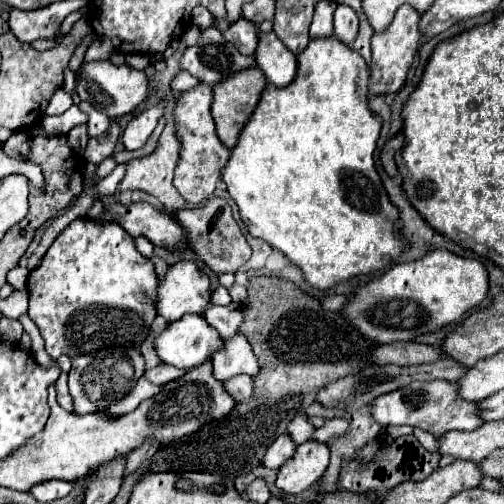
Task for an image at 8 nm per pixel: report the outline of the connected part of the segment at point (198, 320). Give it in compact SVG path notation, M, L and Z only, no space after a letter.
M187 313L185 317L169 323L155 337L159 359L181 369L193 369L205 363L217 349L221 349L219 333L205 325L205 319L197 313Z

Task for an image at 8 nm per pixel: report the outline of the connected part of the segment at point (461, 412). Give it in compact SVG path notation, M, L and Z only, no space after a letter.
M413 381L411 385L405 385L401 389L395 389L391 393L377 397L371 403L369 413L383 427L411 425L411 427L419 427L427 433L433 433L437 437L441 437L441 433L447 433L453 429L471 431L483 423L479 419L477 405L471 401L461 401L457 397L457 389L451 381Z

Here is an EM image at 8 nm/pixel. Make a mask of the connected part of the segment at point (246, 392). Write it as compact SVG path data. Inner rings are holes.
M237 375L231 377L227 381L223 381L225 389L239 401L247 401L249 397L253 397L253 381L249 375Z

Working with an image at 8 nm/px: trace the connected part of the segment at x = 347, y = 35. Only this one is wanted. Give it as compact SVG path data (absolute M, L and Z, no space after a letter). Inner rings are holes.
M337 5L335 9L335 35L345 43L351 45L357 37L357 13L347 5Z

